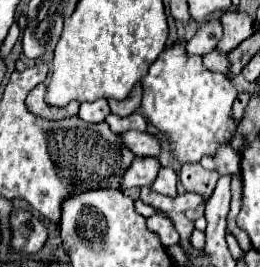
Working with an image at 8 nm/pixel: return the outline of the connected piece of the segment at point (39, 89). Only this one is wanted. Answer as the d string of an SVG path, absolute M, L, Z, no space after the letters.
M44 83L36 85L28 97L26 97L26 107L30 113L34 115L40 115L44 119L52 119L52 121L58 121L58 119L70 118L78 114L80 103L76 100L71 101L64 109L64 107L52 107L44 101L44 95L46 95L46 87Z

